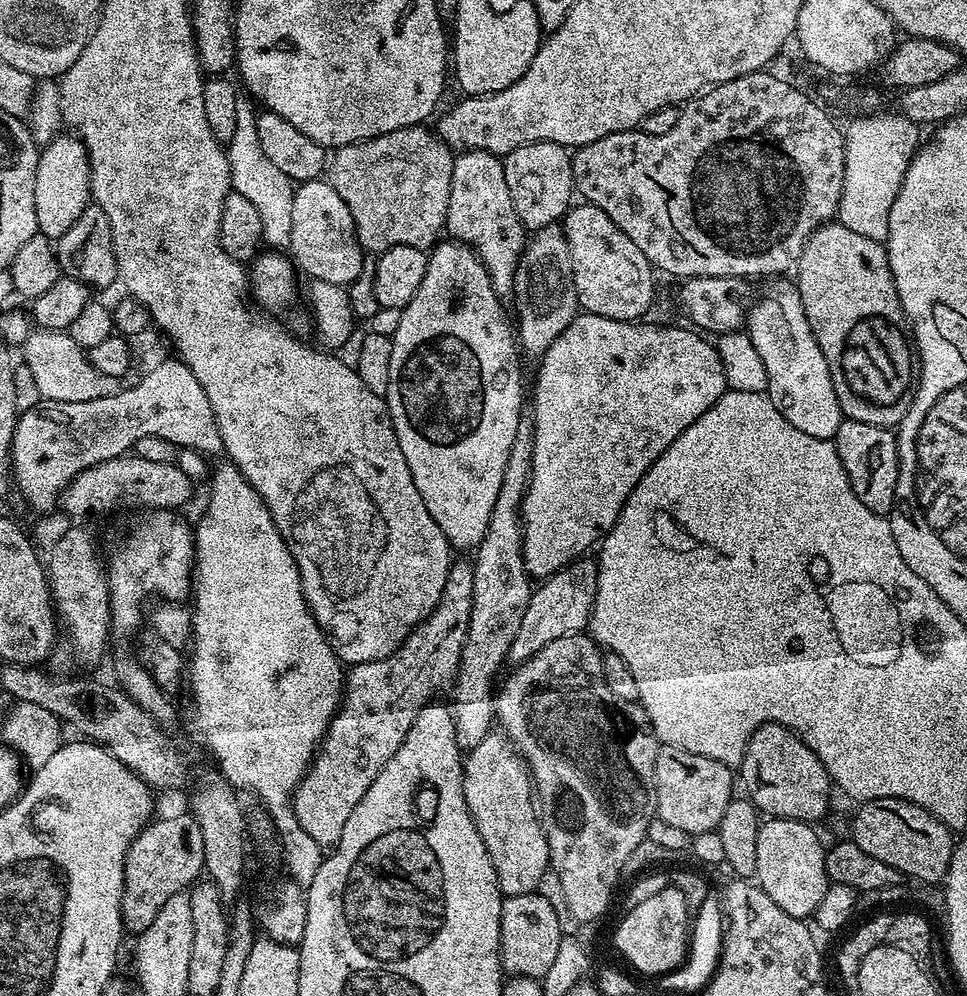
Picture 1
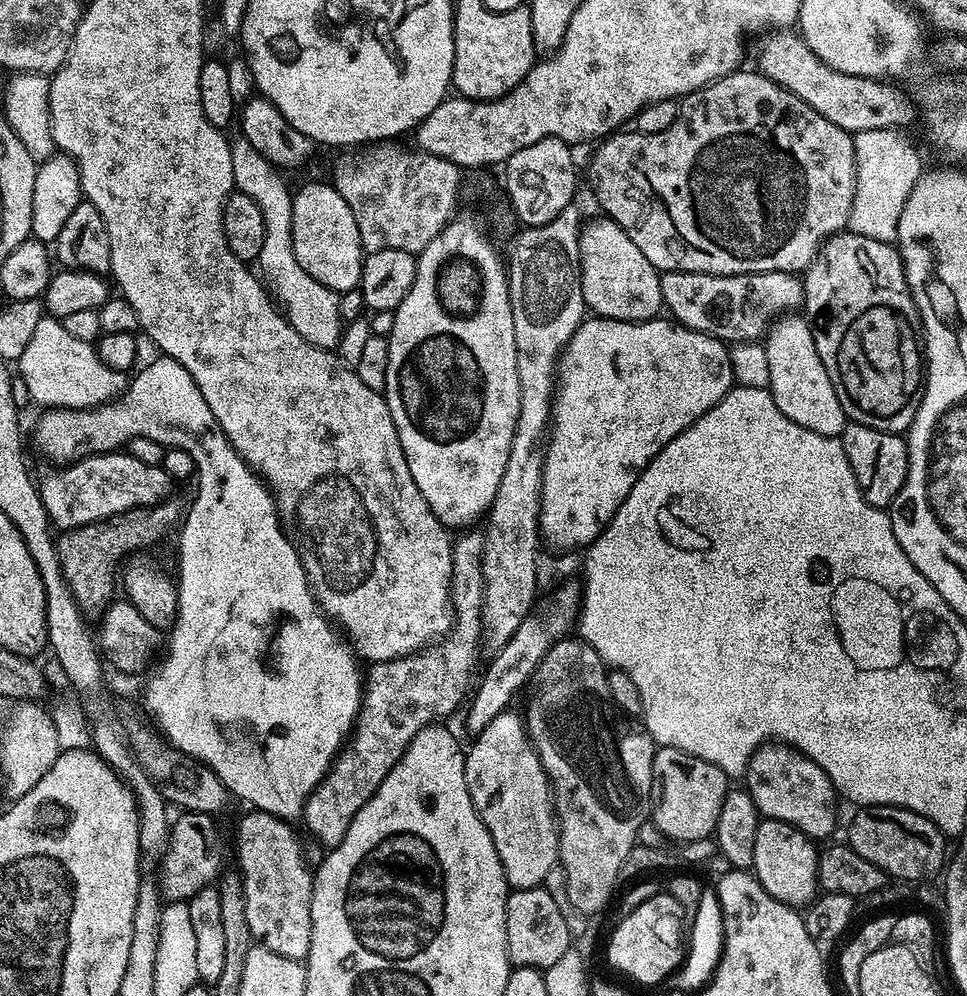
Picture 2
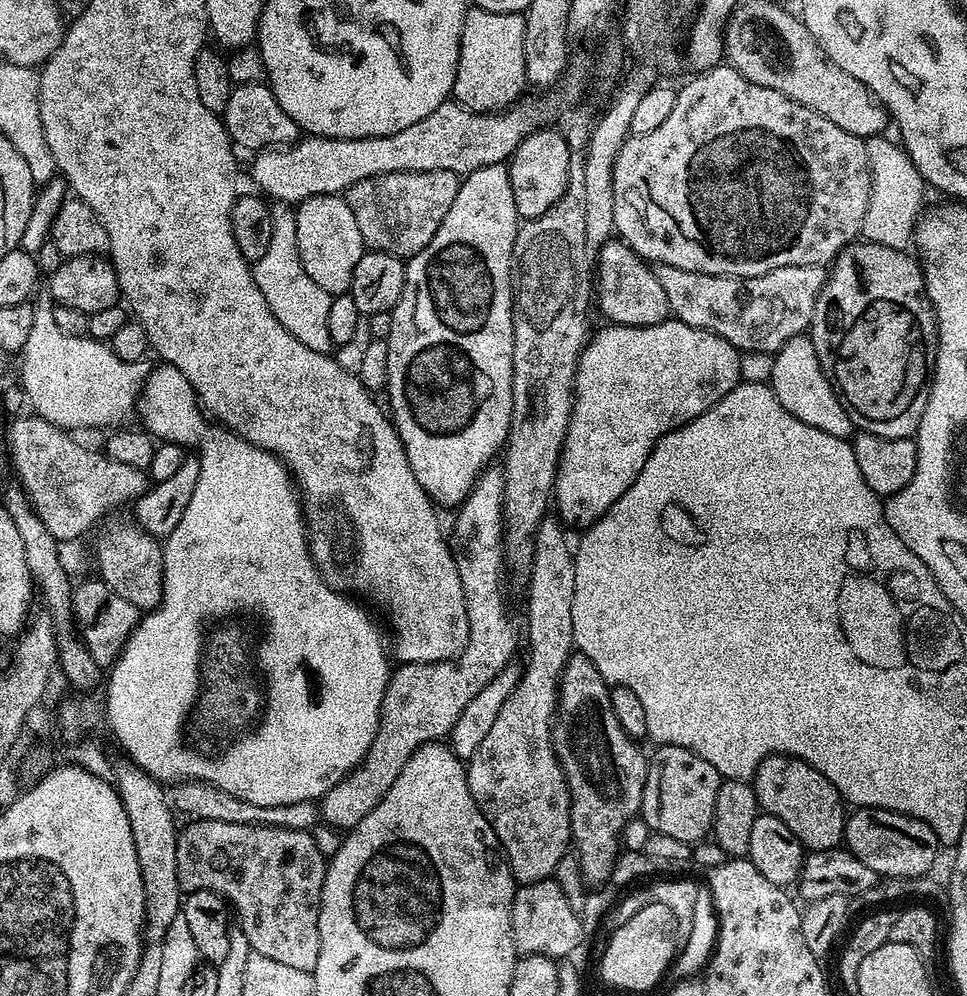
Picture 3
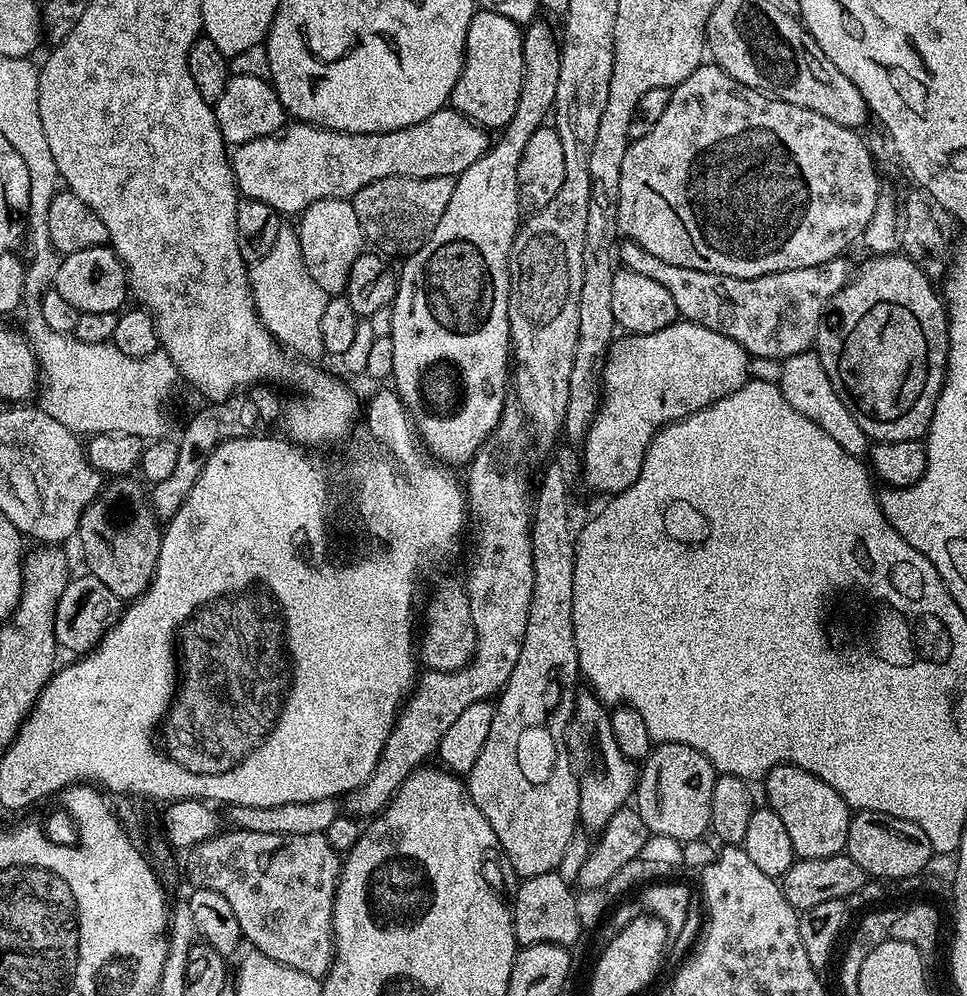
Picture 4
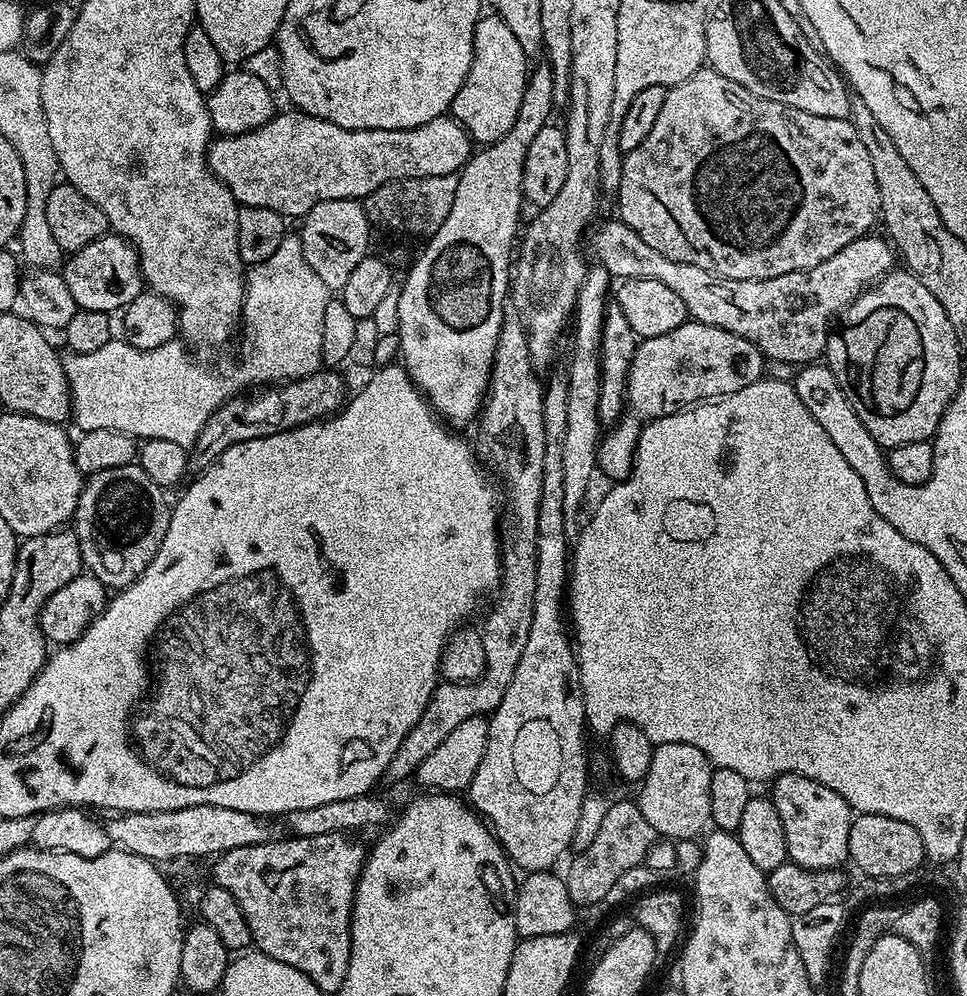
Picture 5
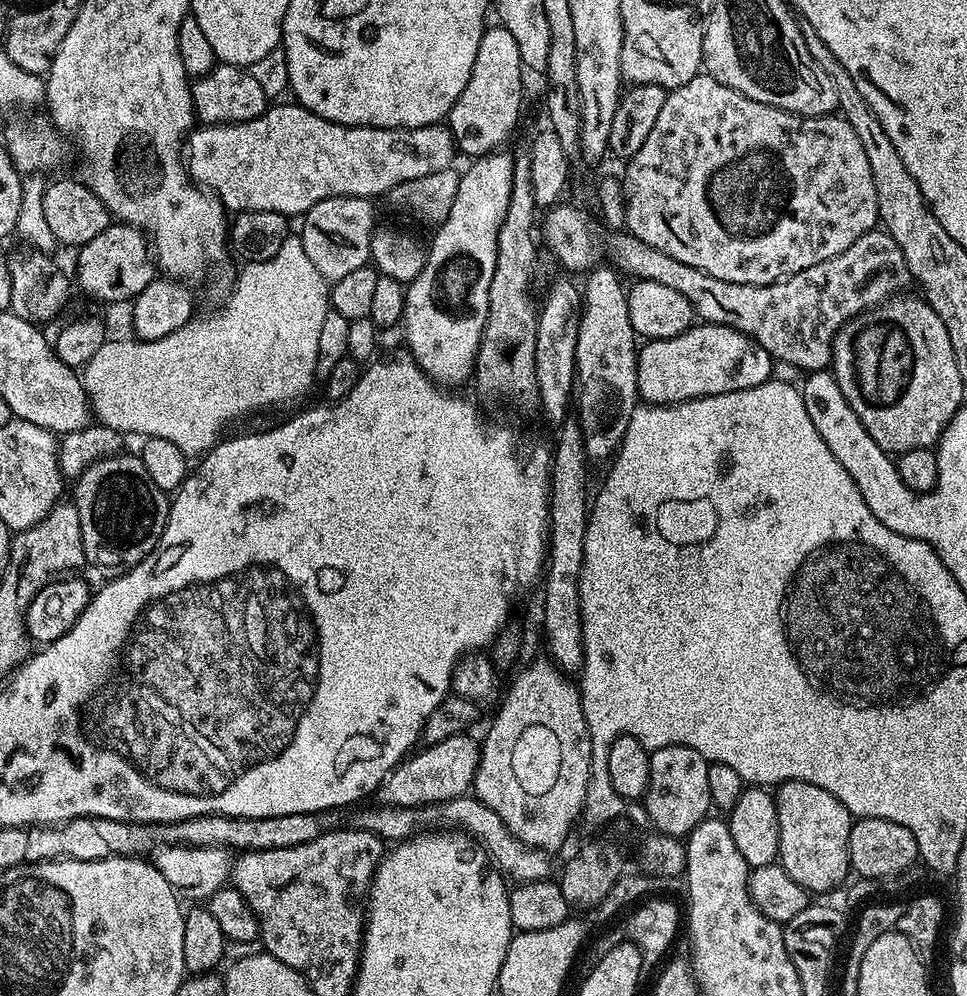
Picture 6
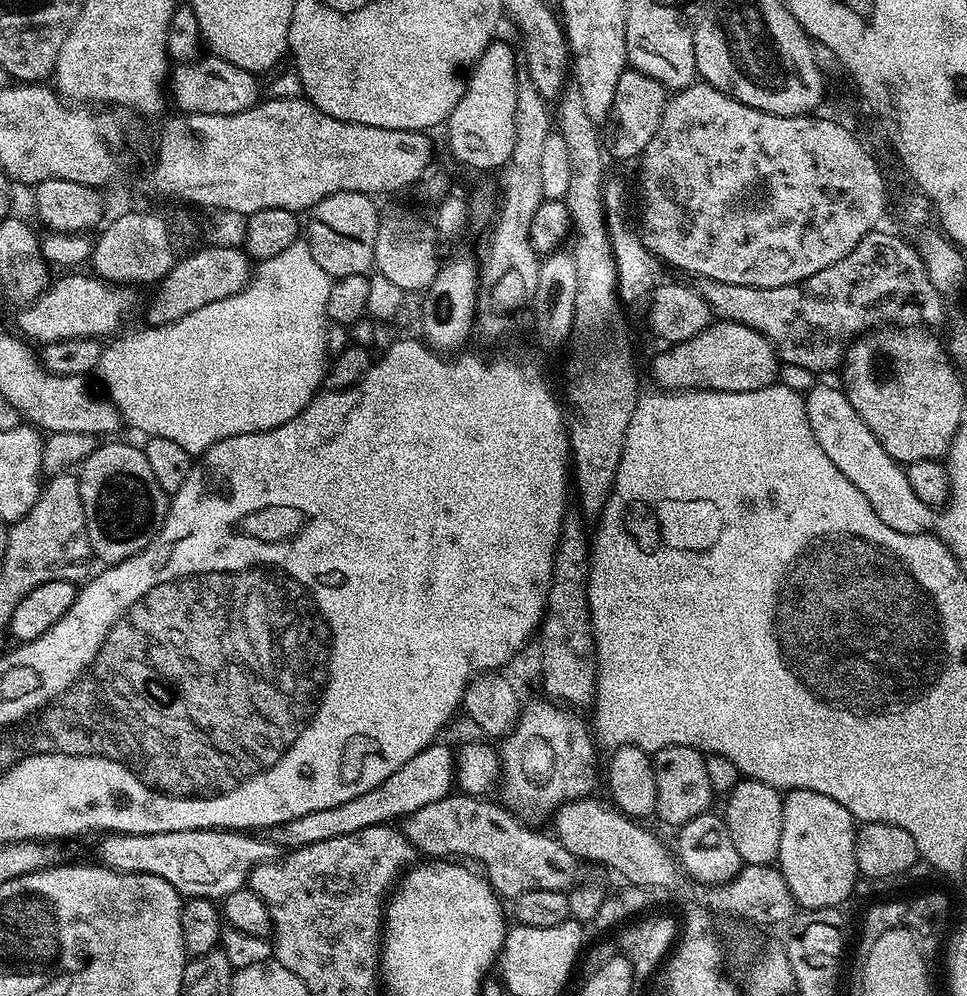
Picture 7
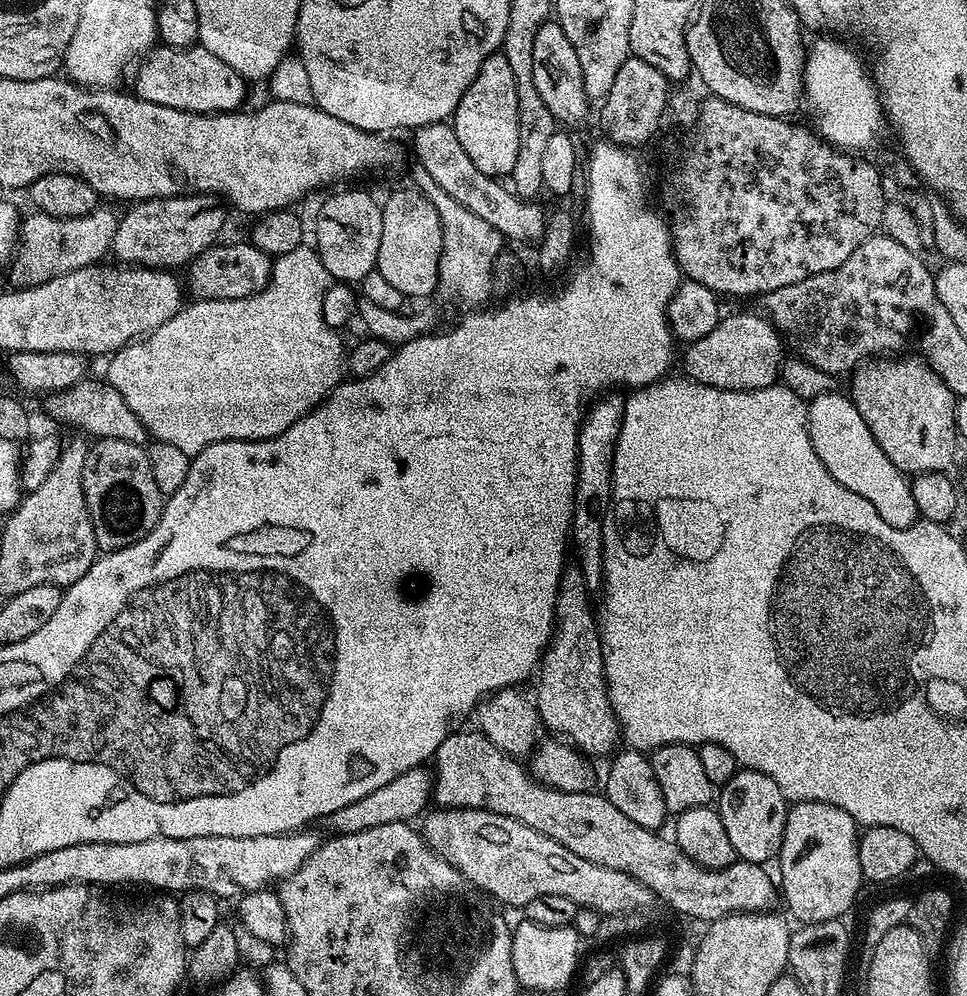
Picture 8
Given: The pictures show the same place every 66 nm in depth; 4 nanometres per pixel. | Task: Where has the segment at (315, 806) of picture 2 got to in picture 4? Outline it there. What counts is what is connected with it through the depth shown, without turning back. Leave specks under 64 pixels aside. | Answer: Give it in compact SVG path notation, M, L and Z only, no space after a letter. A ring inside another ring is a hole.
M505 407L500 416L498 426L478 448L474 458L466 465L466 499L471 519L476 520L476 545L472 548L472 569L468 572L466 587L470 614L474 618L476 631L476 652L467 668L459 668L453 672L425 671L417 679L411 696L401 707L400 715L392 728L390 738L386 738L386 746L378 758L378 766L374 766L374 774L366 778L362 786L353 788L343 797L342 804L352 816L368 816L375 818L384 811L384 807L392 800L392 796L402 786L406 778L425 763L427 756L437 755L442 734L450 730L450 726L461 716L466 706L474 706L479 700L492 700L503 692L510 674L514 674L514 665L518 662L518 654L522 654L522 638L526 638L526 618L530 618L530 598L534 590L534 566L532 565L532 501L530 484L528 488L528 448L532 444L532 433L528 431L528 420L519 407Z

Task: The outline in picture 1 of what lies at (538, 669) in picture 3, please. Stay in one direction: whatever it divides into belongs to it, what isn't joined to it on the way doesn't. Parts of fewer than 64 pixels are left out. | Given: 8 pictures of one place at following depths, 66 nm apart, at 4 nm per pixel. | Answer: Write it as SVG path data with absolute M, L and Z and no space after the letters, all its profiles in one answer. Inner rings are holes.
M489 732L478 746L467 749L462 790L470 818L494 862L498 886L505 897L536 891L538 882L550 869L548 843L540 825L528 763L516 751L507 736Z

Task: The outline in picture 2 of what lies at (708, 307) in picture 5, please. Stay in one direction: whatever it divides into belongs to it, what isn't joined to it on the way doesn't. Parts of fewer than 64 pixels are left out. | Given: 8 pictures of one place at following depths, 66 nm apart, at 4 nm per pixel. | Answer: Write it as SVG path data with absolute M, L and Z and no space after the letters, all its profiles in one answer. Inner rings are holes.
M660 272L660 285L664 299L663 307L671 319L675 320L677 324L684 324L690 330L710 332L725 342L763 341L778 318L785 314L795 313L797 311L795 308L799 309L804 303L804 281L799 275L790 272L747 272L745 276L719 276L718 274L702 274L701 272Z

